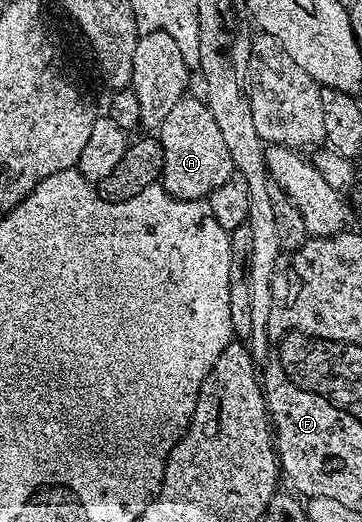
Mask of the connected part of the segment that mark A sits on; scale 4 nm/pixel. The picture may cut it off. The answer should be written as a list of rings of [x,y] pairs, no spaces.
[[[193,95],[187,96],[162,120],[161,133],[160,184],[177,201],[201,202],[235,176],[232,155],[228,155],[228,147],[220,135],[220,127],[216,127],[216,119],[212,119],[212,111],[206,106],[205,100],[198,98],[197,101]]]

